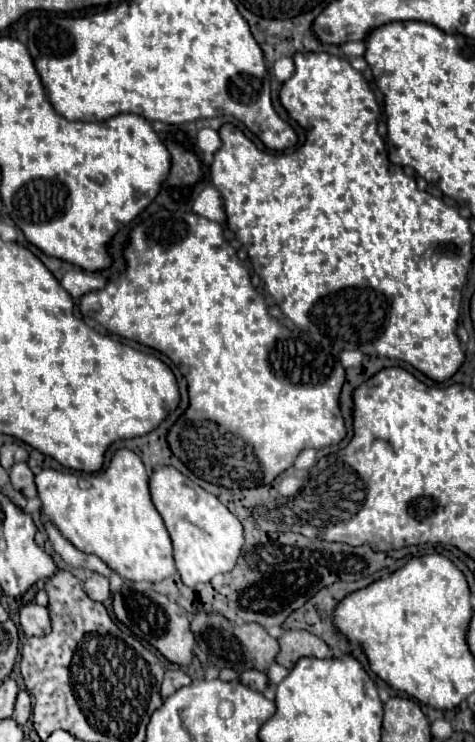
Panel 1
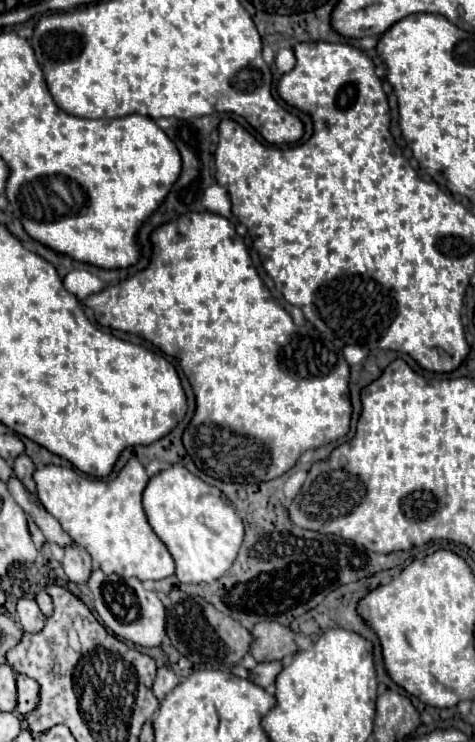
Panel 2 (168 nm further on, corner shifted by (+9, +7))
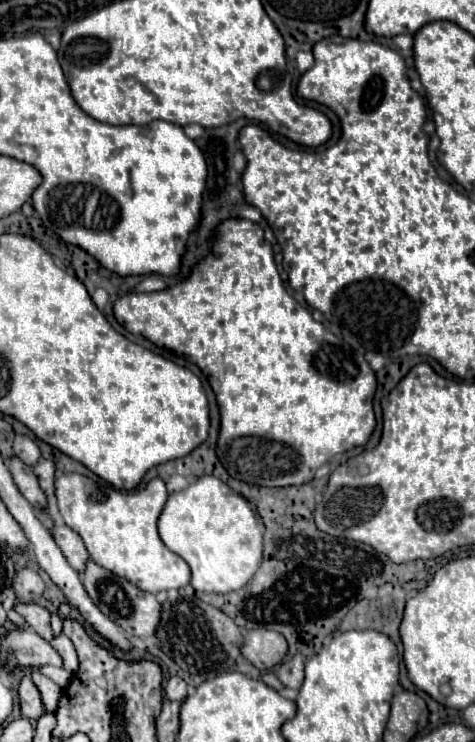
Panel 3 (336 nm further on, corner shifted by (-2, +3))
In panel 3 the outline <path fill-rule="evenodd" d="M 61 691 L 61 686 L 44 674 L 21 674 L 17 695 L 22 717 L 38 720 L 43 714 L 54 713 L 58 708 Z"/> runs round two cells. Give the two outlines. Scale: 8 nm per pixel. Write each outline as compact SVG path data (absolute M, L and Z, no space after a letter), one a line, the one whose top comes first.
M32 672L31 675L33 684L39 689L45 713L54 713L58 708L59 697L61 697L61 686L45 677L44 674Z
M21 674L17 687L17 695L19 695L19 706L21 706L20 713L22 717L38 720L40 716L46 714L43 709L39 689L33 684L31 674Z

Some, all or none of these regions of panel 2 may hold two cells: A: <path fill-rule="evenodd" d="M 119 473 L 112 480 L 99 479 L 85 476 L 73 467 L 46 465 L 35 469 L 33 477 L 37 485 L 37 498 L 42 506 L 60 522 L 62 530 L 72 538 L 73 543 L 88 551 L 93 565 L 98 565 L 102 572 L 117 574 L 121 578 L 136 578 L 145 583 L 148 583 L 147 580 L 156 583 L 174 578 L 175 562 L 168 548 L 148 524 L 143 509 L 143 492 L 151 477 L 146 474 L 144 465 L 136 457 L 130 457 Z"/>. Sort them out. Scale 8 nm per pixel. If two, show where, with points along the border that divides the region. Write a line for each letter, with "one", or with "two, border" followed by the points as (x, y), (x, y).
A: one

